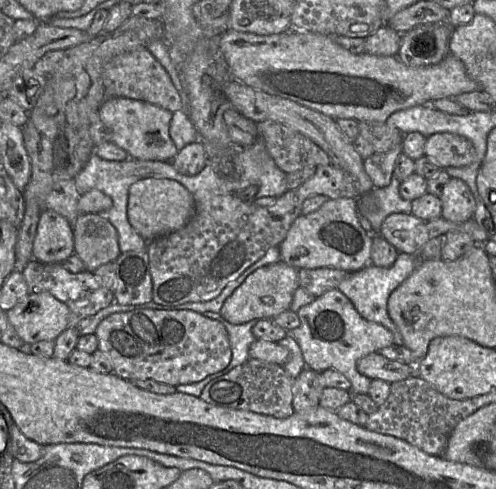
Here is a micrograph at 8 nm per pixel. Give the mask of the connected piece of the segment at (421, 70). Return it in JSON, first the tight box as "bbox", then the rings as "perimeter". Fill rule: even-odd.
{"bbox":[220,28,480,123],"perimeter":[[[294,28],[274,35],[227,30],[220,36],[220,49],[233,79],[334,119],[384,123],[396,111],[480,89],[479,84],[467,75],[463,62],[451,54],[437,64],[409,67],[396,56],[353,53],[337,44],[332,37]]]}

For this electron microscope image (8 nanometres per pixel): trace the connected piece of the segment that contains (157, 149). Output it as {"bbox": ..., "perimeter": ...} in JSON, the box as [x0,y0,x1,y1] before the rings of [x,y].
{"bbox":[99,98,177,162],"perimeter":[[[107,98],[99,108],[102,123],[110,133],[110,141],[125,150],[129,158],[143,161],[171,162],[177,148],[169,135],[173,113],[154,104],[129,98]]]}

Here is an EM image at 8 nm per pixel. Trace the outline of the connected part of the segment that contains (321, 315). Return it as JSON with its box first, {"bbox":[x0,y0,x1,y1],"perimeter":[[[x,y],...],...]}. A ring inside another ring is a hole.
{"bbox":[289,288,393,394],"perimeter":[[[337,288],[303,306],[297,311],[301,324],[289,332],[299,344],[306,368],[317,372],[334,369],[351,383],[350,391],[368,394],[371,379],[356,369],[357,361],[374,352],[393,345],[393,334],[383,325],[362,318],[353,303]]]}

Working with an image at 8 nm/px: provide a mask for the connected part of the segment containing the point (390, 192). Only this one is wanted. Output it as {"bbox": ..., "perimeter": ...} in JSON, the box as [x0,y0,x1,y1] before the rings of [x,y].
{"bbox":[367,174,412,235],"perimeter":[[[394,174],[391,182],[384,188],[373,188],[372,196],[376,200],[376,211],[367,214],[371,224],[371,231],[374,235],[379,235],[380,228],[384,220],[391,214],[411,214],[412,201],[406,200],[400,195],[400,181]]]}

